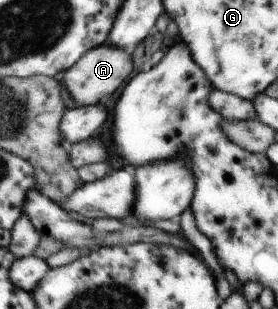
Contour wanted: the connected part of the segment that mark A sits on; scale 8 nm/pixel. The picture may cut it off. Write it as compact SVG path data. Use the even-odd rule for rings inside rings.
M108 44L91 49L73 68L64 74L64 83L72 99L79 105L96 105L100 98L110 96L132 72L132 54L121 50L121 47Z

